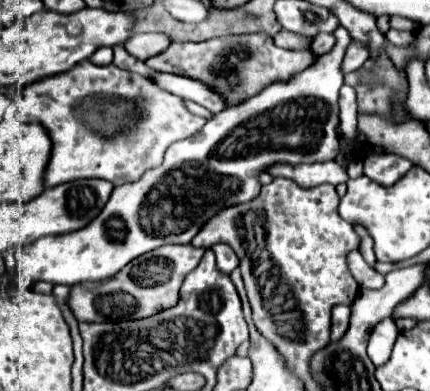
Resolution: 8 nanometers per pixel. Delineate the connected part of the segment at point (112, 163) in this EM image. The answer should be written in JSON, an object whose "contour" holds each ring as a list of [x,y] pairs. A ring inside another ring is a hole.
{"contour":[[[82,60],[82,64],[76,64],[70,72],[46,76],[42,80],[36,80],[24,86],[20,94],[22,94],[22,102],[18,106],[20,118],[30,122],[40,122],[52,138],[52,156],[44,176],[46,188],[52,188],[70,180],[80,180],[80,178],[104,178],[104,180],[110,180],[114,186],[138,180],[146,170],[162,164],[164,152],[172,142],[192,136],[206,124],[206,118],[194,116],[184,106],[182,98],[158,88],[150,78],[120,70],[113,63],[108,66],[96,66],[88,60]],[[120,98],[130,102],[134,108],[124,106]],[[148,100],[156,100],[156,106],[146,106],[150,104]]]}

